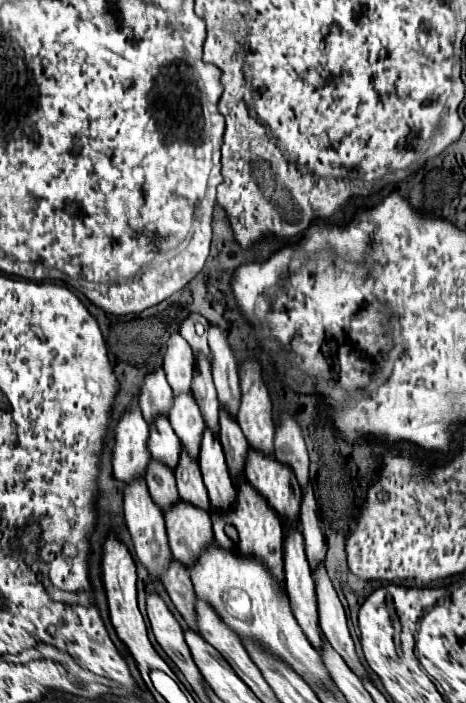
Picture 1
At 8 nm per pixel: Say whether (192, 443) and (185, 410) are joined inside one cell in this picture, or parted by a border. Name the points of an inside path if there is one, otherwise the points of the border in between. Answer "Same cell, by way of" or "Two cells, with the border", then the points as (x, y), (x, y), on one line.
Same cell, by way of (184, 427)

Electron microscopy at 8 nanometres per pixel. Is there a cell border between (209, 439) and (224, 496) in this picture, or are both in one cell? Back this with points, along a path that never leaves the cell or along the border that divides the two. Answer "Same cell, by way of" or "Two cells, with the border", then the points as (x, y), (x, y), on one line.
Same cell, by way of (209, 451), (223, 483)

